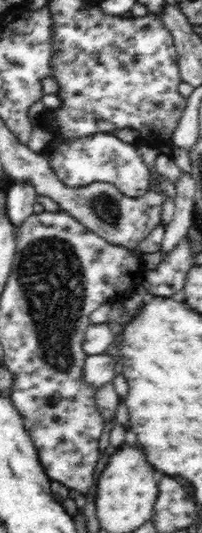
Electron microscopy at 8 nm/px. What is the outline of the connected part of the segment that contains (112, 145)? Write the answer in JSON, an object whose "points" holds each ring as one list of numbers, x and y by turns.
{"points":[[98,133,87,138,75,138,73,141,51,146,50,154,45,156,50,168,69,187,87,187,97,181,112,183,127,197,141,197,153,188,153,177,141,155,137,154,137,146,121,141,112,133]]}

